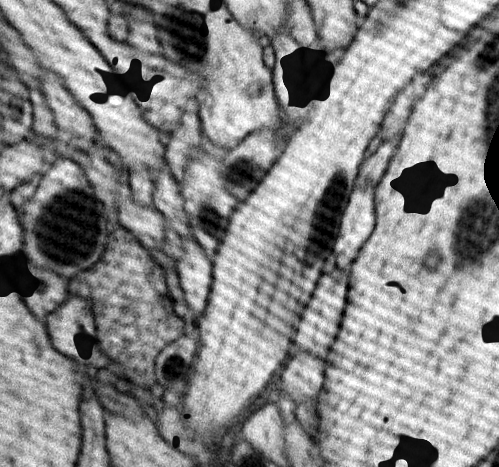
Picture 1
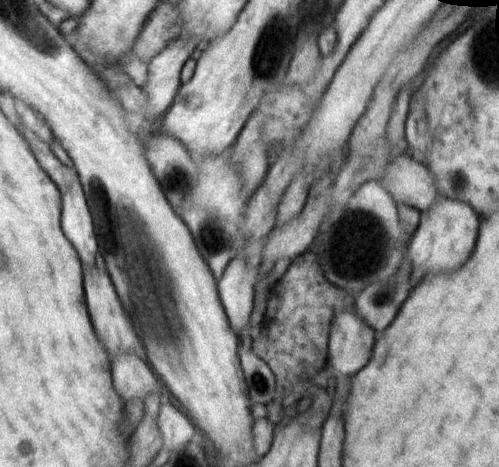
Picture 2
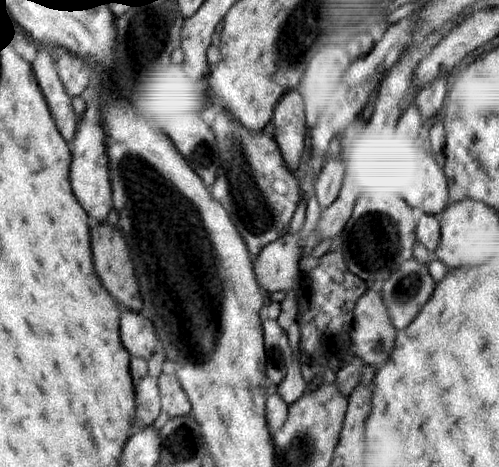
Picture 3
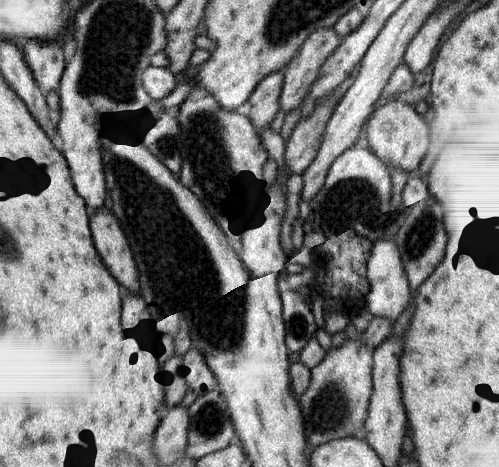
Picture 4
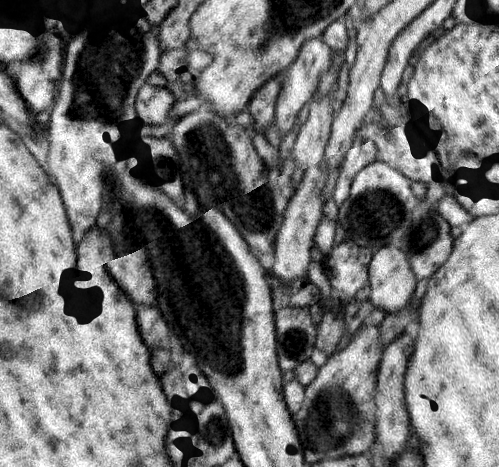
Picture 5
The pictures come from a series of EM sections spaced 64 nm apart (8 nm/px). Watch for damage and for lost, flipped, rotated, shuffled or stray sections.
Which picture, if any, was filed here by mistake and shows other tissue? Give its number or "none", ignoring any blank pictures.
none

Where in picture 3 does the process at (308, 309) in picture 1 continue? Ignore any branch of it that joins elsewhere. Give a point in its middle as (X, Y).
(113, 262)

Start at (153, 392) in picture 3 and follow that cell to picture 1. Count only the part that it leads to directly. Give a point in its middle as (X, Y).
(304, 456)

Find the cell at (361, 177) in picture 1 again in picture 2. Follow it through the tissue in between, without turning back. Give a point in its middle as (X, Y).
(58, 172)

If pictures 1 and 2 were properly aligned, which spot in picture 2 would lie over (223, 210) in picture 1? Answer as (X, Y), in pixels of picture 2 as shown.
(196, 227)

